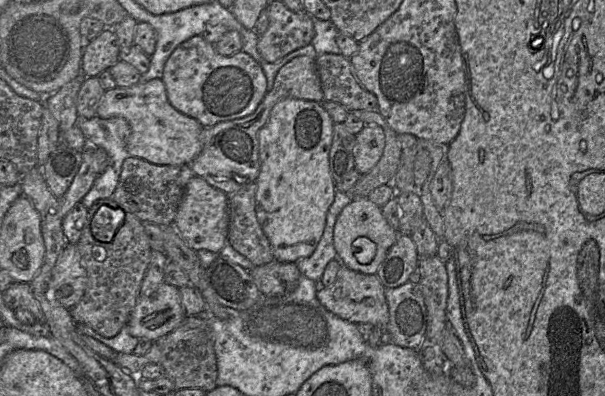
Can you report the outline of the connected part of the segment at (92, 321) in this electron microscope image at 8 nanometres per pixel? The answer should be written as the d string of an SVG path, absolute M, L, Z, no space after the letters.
M108 198L97 200L88 209L82 235L76 243L81 265L87 273L87 286L80 301L69 311L77 324L85 324L103 337L111 338L116 336L129 321L140 296L142 281L150 264L152 248L143 222L132 213L125 213L124 222L111 242L96 240L92 235L90 222L100 205L119 207L112 198Z

